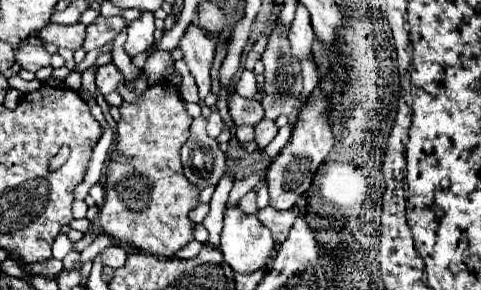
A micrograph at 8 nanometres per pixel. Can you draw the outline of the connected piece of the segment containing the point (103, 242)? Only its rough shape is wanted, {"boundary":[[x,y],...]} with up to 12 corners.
{"boundary":[[96,236],[94,242],[82,250],[80,262],[74,266],[82,268],[84,262],[94,260],[106,246],[114,244],[108,236]]}

